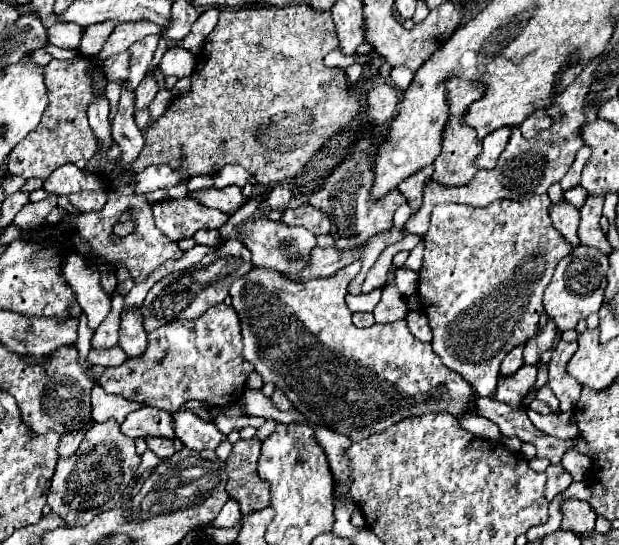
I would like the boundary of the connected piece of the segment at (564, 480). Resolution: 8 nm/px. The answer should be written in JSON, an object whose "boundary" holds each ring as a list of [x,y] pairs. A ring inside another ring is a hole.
{"boundary":[[[550,465],[546,469],[546,475],[548,475],[548,483],[546,483],[546,489],[544,489],[544,497],[548,501],[552,501],[558,493],[566,491],[568,485],[572,483],[572,475],[562,465]]]}

